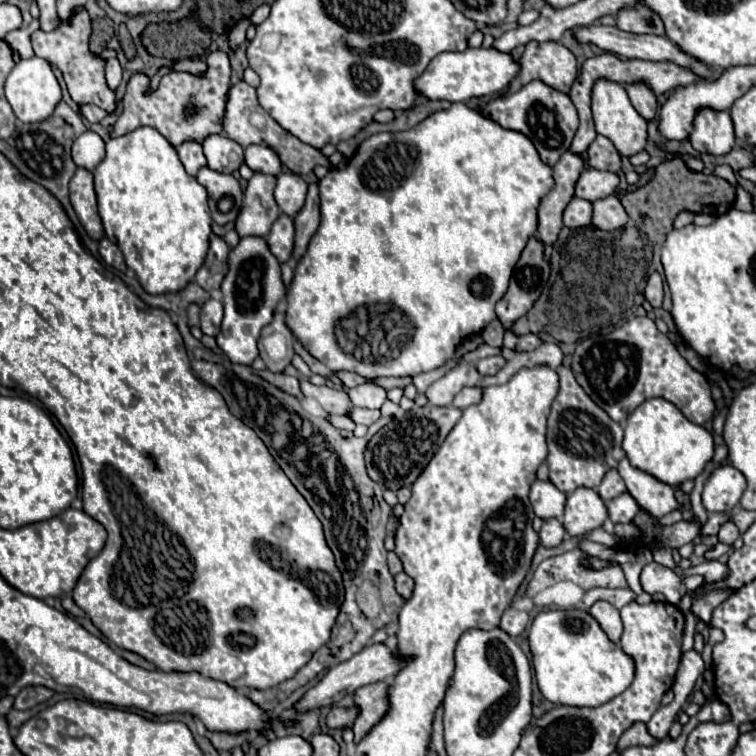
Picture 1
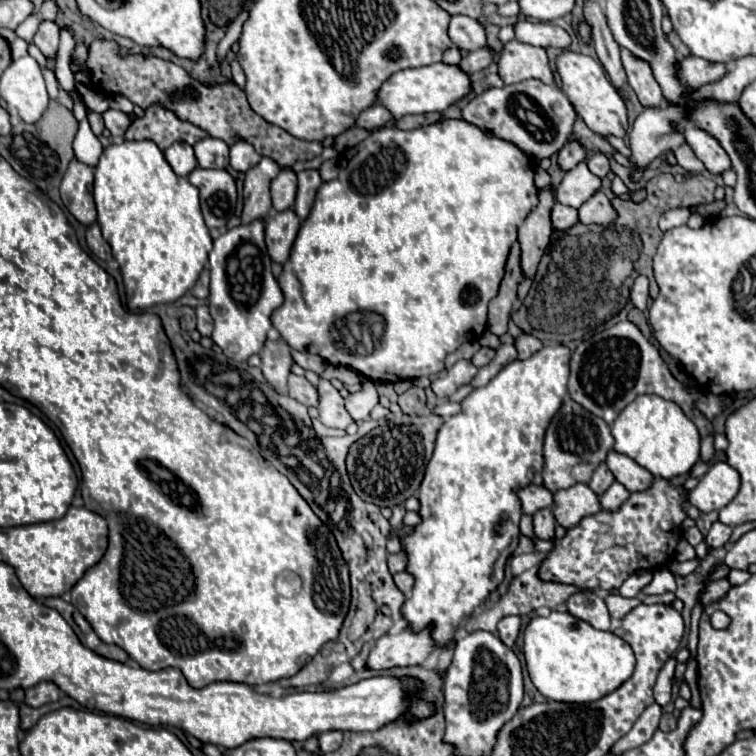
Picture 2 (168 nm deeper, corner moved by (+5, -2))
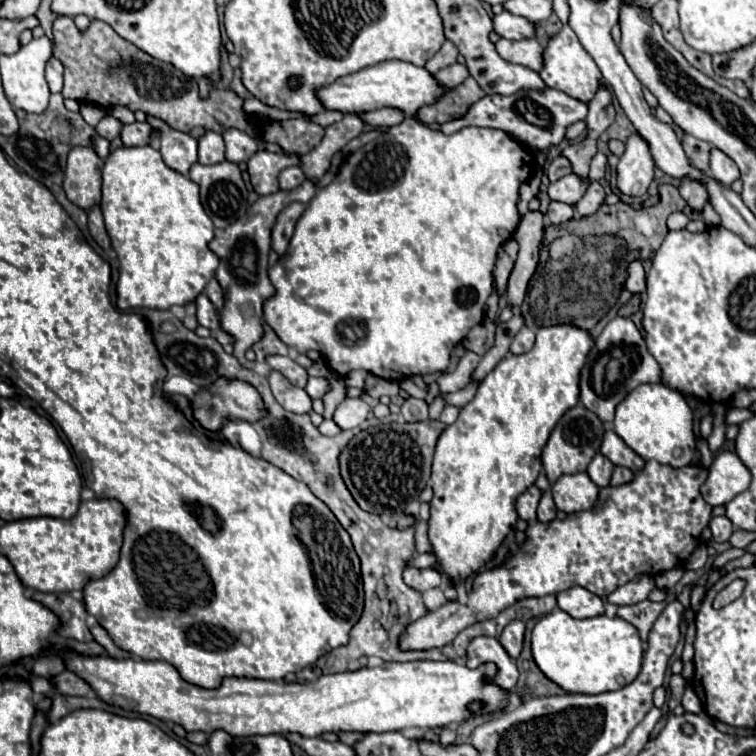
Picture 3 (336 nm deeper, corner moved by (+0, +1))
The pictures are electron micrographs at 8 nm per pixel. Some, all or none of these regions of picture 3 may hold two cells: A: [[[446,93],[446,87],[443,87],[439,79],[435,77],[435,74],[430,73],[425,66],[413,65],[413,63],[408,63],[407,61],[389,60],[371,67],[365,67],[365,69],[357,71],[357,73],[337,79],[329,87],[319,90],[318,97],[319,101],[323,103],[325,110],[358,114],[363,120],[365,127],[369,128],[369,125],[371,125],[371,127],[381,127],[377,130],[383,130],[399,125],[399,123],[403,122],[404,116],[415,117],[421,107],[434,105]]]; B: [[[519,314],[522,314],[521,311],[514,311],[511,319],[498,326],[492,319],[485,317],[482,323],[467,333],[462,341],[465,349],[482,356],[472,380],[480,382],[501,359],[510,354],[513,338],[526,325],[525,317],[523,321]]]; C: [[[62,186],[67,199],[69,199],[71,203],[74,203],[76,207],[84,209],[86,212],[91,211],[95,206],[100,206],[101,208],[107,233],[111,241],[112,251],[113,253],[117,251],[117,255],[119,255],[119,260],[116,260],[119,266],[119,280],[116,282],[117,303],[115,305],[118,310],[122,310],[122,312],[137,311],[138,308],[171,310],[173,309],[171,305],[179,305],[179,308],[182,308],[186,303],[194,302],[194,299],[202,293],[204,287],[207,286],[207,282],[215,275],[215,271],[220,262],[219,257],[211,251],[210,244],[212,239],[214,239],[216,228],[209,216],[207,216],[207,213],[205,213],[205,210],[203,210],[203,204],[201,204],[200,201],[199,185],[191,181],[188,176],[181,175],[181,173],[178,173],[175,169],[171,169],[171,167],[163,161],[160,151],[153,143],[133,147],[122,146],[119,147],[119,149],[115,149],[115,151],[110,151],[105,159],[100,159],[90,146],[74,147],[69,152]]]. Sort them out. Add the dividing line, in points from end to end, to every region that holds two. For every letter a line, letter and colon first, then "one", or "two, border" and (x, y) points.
A: two, border (358, 114), (361, 111), (388, 106), (397, 108), (404, 115)
B: two, border (496, 326), (494, 344), (482, 356)
C: two, border (104, 159), (101, 170), (100, 205)

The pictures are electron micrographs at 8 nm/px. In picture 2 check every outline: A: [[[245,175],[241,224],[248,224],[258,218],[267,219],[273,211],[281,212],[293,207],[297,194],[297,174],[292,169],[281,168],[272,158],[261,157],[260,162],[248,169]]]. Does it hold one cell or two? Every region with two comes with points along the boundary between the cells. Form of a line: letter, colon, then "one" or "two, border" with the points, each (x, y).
A: two, border (281, 168), (270, 182), (270, 199), (273, 210)

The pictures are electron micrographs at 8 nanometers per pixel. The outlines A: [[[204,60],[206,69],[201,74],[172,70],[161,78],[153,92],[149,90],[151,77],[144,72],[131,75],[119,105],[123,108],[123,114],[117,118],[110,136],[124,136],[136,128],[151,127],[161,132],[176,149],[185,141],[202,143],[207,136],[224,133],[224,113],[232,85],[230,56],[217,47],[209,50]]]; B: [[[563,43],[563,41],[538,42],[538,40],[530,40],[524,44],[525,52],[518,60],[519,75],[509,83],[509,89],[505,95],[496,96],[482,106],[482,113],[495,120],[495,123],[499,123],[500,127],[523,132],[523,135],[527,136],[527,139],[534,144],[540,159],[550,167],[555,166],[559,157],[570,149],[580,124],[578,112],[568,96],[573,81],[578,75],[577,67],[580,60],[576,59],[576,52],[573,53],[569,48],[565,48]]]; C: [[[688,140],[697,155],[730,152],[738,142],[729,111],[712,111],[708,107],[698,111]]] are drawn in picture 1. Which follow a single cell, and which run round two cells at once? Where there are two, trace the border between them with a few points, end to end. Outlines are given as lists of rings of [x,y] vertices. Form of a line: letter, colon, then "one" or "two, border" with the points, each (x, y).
A: one
B: two, border (567, 93), (559, 91), (541, 80), (532, 79), (516, 91), (505, 95)
C: one

